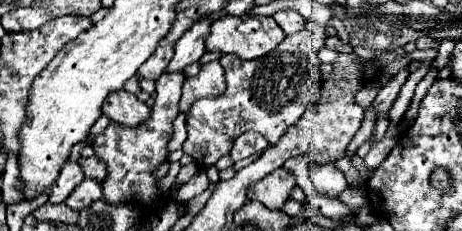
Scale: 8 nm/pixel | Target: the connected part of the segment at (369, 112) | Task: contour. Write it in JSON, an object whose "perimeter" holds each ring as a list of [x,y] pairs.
{"perimeter":[[[367,108],[367,110],[365,110],[365,120],[363,120],[363,124],[361,124],[361,130],[353,136],[353,142],[347,146],[347,156],[349,156],[349,158],[357,152],[357,148],[359,148],[365,140],[371,138],[371,134],[373,134],[373,126],[375,126],[373,108]]]}

